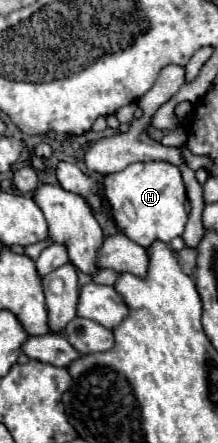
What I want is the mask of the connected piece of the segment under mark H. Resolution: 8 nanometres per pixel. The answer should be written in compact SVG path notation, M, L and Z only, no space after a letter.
M165 161L151 163L131 163L119 173L111 173L103 179L105 197L113 209L113 219L117 227L135 243L147 247L155 239L171 243L173 237L181 235L187 223L185 211L185 185L181 171Z

